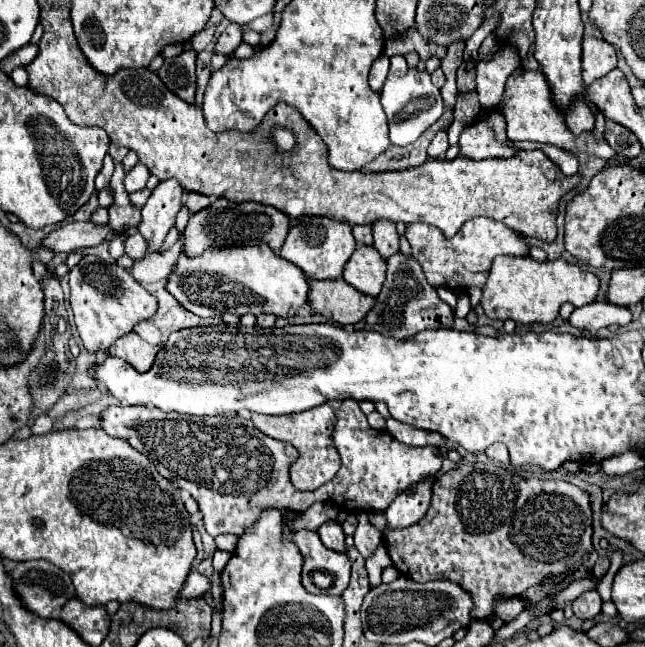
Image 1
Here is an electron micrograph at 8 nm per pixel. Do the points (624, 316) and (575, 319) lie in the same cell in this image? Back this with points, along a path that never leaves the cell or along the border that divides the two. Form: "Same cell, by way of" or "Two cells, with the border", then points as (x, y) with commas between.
Same cell, by way of (587, 315)

